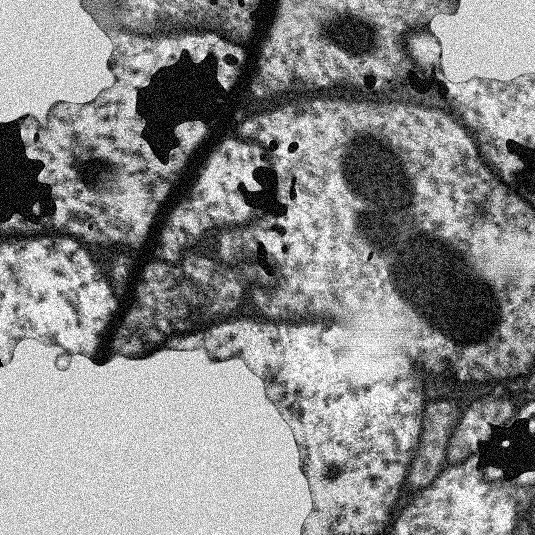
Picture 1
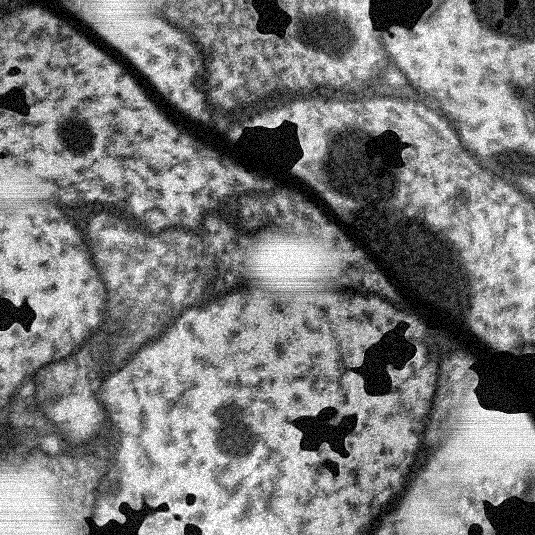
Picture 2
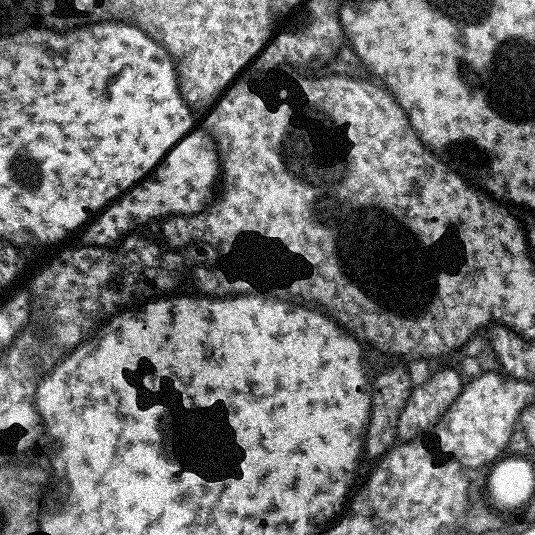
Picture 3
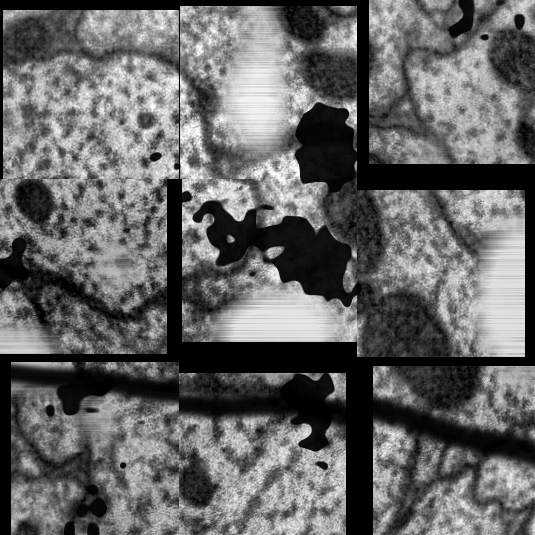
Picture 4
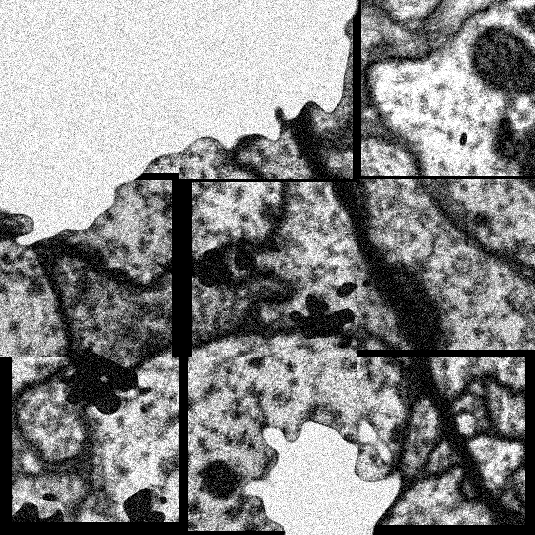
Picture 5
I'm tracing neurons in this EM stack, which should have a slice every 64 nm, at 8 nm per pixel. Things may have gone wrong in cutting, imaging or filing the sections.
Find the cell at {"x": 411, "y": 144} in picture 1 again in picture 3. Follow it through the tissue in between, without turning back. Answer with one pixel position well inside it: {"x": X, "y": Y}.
{"x": 324, "y": 194}

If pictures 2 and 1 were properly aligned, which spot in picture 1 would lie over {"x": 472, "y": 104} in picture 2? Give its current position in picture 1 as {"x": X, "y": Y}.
{"x": 491, "y": 114}

